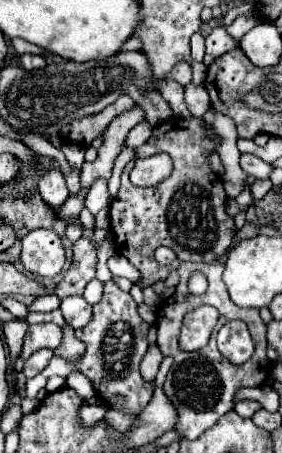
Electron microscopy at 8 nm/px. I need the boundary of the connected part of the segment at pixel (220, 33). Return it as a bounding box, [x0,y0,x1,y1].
[203,27,235,65]

